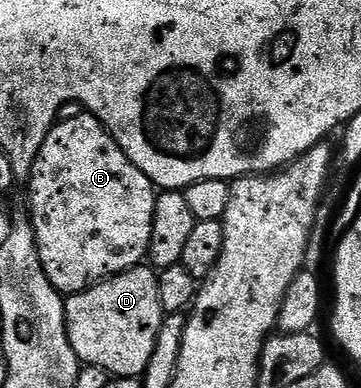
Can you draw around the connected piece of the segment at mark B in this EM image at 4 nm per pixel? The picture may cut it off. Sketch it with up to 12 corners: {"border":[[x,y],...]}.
{"border":[[96,116],[58,119],[27,181],[49,281],[148,257],[158,189]]}

